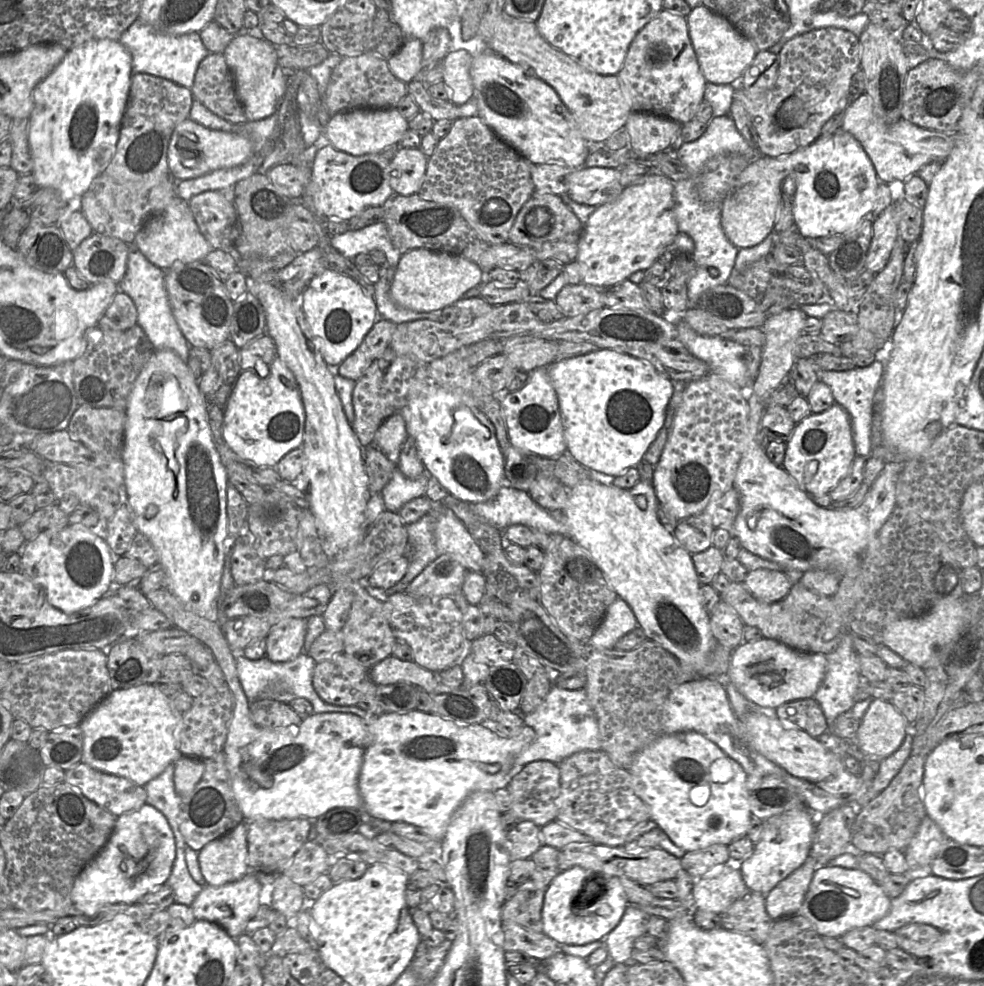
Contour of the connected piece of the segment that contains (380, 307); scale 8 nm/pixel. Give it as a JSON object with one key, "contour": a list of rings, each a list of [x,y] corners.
{"contour":[[[380,277],[374,284],[375,287],[375,302],[379,318],[386,319],[399,324],[402,322],[428,319],[439,321],[443,309],[437,309],[428,312],[414,311],[396,304],[390,295],[390,284],[385,277]]]}

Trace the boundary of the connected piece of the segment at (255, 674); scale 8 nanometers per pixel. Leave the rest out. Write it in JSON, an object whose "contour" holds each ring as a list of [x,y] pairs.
{"contour":[[[235,653],[235,660],[236,660],[236,668],[238,673],[238,678],[240,681],[240,684],[243,688],[243,691],[249,700],[249,708],[250,703],[252,701],[255,701],[259,698],[261,698],[261,694],[265,692],[265,690],[274,684],[281,684],[286,688],[286,691],[293,694],[295,697],[300,697],[308,700],[312,707],[315,714],[321,714],[321,713],[345,713],[345,714],[352,714],[360,717],[361,719],[369,719],[369,713],[365,710],[362,710],[355,706],[336,706],[331,705],[323,701],[319,695],[316,693],[313,684],[312,684],[312,676],[315,670],[315,667],[317,665],[317,662],[310,657],[307,653],[301,653],[299,656],[297,656],[295,659],[287,661],[287,662],[273,662],[267,657],[263,657],[258,660],[250,660],[243,656],[242,653]]]}

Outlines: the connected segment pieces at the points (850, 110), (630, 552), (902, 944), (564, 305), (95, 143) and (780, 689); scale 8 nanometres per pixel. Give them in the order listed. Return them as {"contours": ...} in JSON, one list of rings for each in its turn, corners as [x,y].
{"contours":[[[[867,93],[849,103],[844,112],[841,129],[859,141],[869,156],[878,178],[884,182],[905,181],[907,177],[916,175],[917,171],[928,163],[943,163],[957,143],[957,132],[929,130],[904,119],[894,123],[884,122],[875,114],[872,99]]],[[[586,480],[568,490],[563,512],[569,536],[592,557],[611,589],[632,609],[648,639],[658,643],[680,661],[691,666],[703,666],[717,643],[710,628],[709,614],[703,606],[701,583],[692,561],[692,554],[682,547],[659,521],[658,499],[653,484],[642,480],[632,488]]],[[[920,923],[906,924],[893,931],[898,947],[913,957],[922,957],[940,938],[942,932],[934,926]]],[[[584,283],[565,285],[554,302],[567,318],[585,315],[605,307],[602,301],[602,289]]],[[[90,40],[67,51],[59,65],[33,91],[29,147],[38,187],[57,190],[66,201],[82,196],[113,158],[132,80],[132,57],[119,40]]],[[[763,637],[744,642],[733,650],[728,678],[756,708],[776,709],[787,702],[814,697],[826,671],[827,659],[824,654],[799,651]]]]}

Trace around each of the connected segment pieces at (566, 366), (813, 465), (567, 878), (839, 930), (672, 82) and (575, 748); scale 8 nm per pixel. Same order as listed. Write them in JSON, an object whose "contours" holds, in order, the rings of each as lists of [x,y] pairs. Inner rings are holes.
{"contours":[[[[606,348],[559,358],[546,371],[558,398],[567,452],[581,465],[614,477],[636,467],[664,425],[672,380],[646,360]]],[[[834,403],[827,411],[812,413],[799,422],[786,445],[782,467],[797,481],[801,490],[810,496],[828,494],[848,474],[856,456],[850,415],[844,407],[837,403]]],[[[573,866],[559,872],[553,878],[545,890],[541,910],[545,935],[560,944],[583,945],[597,940],[604,942],[605,936],[621,920],[629,903],[620,883],[620,877],[598,874],[599,882],[605,886],[603,893],[598,894],[597,887],[587,890],[587,882],[595,875],[596,873],[593,871],[580,866]],[[579,898],[582,902],[588,902],[588,904],[575,906]],[[592,900],[594,901],[590,903]]],[[[826,865],[814,872],[798,914],[808,919],[821,937],[841,937],[852,929],[872,926],[890,907],[891,899],[862,870]]],[[[662,9],[635,36],[617,74],[632,111],[653,113],[685,124],[704,100],[704,78],[689,37],[686,17]]],[[[552,686],[544,702],[523,716],[524,725],[533,728],[535,739],[515,758],[510,770],[511,779],[523,767],[538,760],[559,764],[565,758],[582,751],[601,750],[598,721],[585,689],[566,690]]]]}

